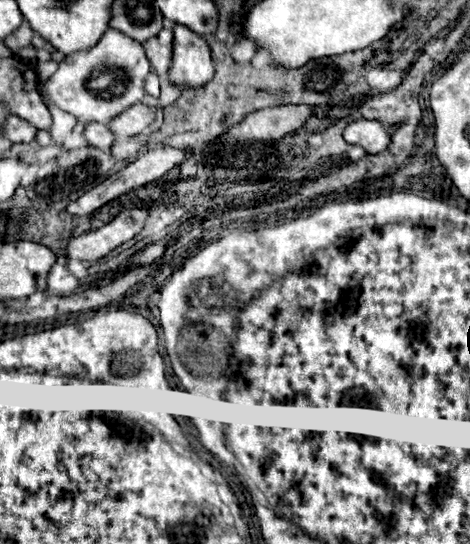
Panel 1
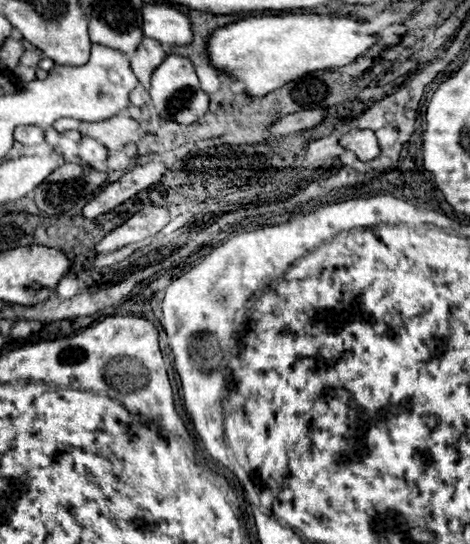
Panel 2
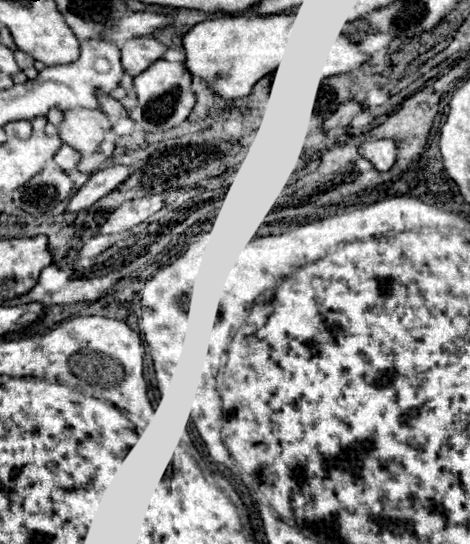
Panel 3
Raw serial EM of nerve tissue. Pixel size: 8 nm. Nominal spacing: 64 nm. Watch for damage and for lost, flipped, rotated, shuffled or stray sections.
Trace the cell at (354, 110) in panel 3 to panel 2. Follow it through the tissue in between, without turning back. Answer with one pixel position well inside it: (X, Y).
(304, 120)

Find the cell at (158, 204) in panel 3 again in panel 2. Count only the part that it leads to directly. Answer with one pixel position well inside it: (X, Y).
(153, 220)

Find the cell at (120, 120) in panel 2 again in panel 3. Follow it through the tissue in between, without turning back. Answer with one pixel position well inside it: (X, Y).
(84, 130)

